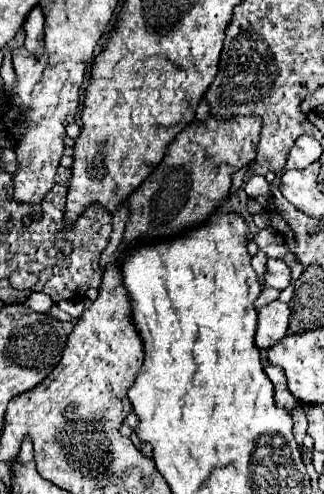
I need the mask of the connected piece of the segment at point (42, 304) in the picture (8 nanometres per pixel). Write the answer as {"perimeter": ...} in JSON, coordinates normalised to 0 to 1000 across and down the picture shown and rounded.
{"perimeter":[[[90,591],[90,599],[83,599],[83,607],[77,611],[65,611],[77,623],[96,623],[96,628],[108,628],[108,632],[145,632],[151,623],[157,623],[157,603],[145,603],[139,595],[127,595],[127,591]]]}

